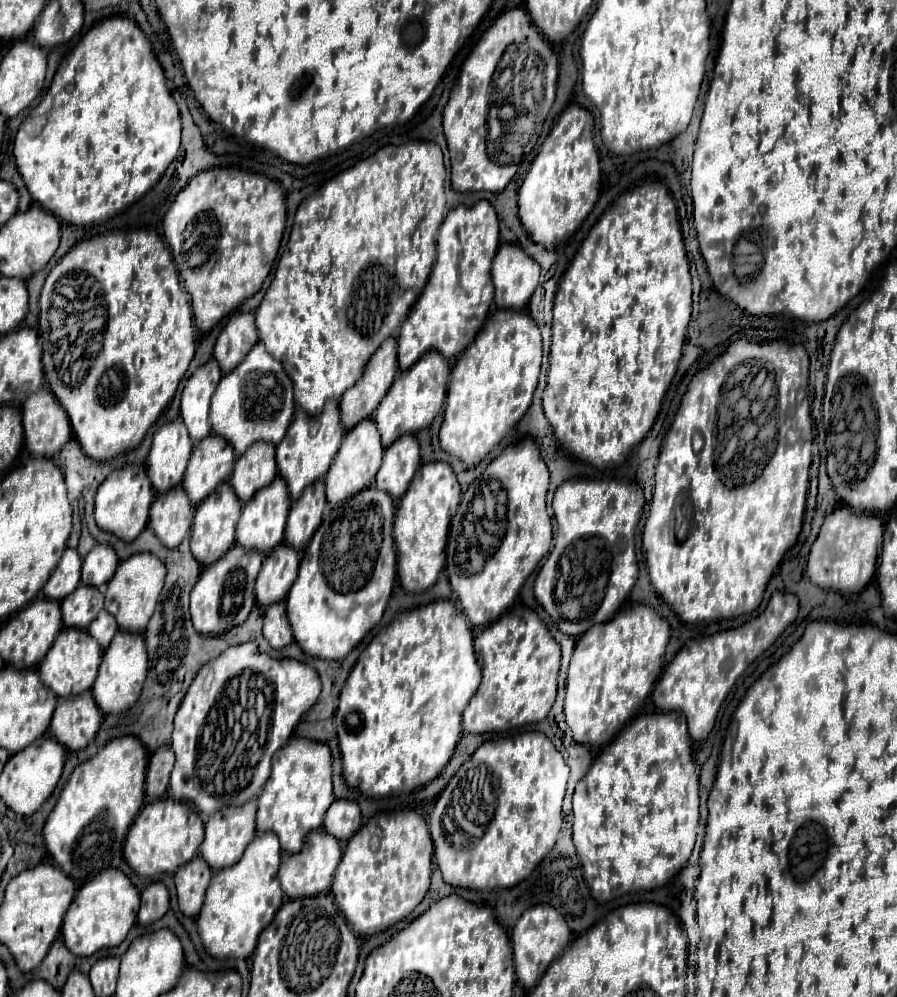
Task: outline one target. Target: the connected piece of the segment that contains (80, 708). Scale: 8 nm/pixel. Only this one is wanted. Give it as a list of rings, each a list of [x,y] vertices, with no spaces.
[[[86,691],[82,695],[68,697],[66,701],[58,701],[50,723],[50,733],[68,751],[78,751],[94,739],[102,717],[104,713],[96,705],[92,691]]]

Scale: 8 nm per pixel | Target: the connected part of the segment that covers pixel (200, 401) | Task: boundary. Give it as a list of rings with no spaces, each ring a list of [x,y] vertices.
[[[214,359],[206,365],[200,365],[192,377],[188,379],[182,391],[182,405],[180,415],[186,423],[190,437],[194,441],[204,439],[212,433],[210,429],[210,399],[222,379],[222,371]]]

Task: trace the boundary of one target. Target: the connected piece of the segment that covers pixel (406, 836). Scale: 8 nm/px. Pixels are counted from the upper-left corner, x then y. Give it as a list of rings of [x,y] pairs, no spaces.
[[[398,811],[392,815],[374,815],[362,825],[346,843],[342,861],[334,873],[332,881],[332,895],[350,927],[354,927],[360,935],[374,935],[384,931],[386,927],[402,921],[406,915],[414,911],[414,907],[424,899],[430,885],[432,875],[432,855],[434,855],[434,841],[430,837],[428,825],[424,817],[416,811]]]

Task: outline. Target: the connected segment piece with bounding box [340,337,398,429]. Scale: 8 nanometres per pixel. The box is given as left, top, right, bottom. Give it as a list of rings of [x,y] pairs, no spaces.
[[[388,337],[378,351],[370,357],[370,361],[364,365],[362,377],[358,379],[358,383],[354,383],[354,387],[346,389],[342,399],[340,399],[340,415],[342,415],[342,423],[346,429],[354,427],[354,423],[360,423],[362,419],[370,417],[374,413],[374,409],[378,407],[378,403],[382,401],[382,397],[386,395],[386,391],[390,389],[390,383],[394,381],[394,375],[398,371],[398,355],[396,355],[396,339]]]

